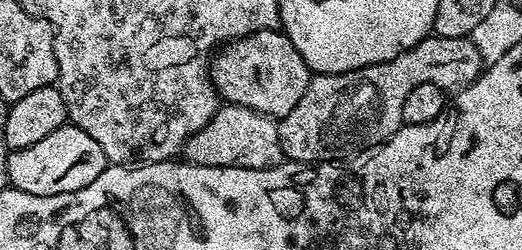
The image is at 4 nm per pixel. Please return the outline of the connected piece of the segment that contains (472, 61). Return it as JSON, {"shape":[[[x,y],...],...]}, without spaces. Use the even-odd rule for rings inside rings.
{"shape":[[[428,36],[420,38],[418,44],[404,48],[400,54],[387,62],[377,62],[367,66],[367,74],[371,74],[371,82],[383,90],[383,106],[387,106],[387,114],[403,114],[405,96],[417,88],[417,84],[437,84],[444,88],[462,88],[474,82],[481,73],[481,59],[477,48],[470,37],[440,38]]]}

